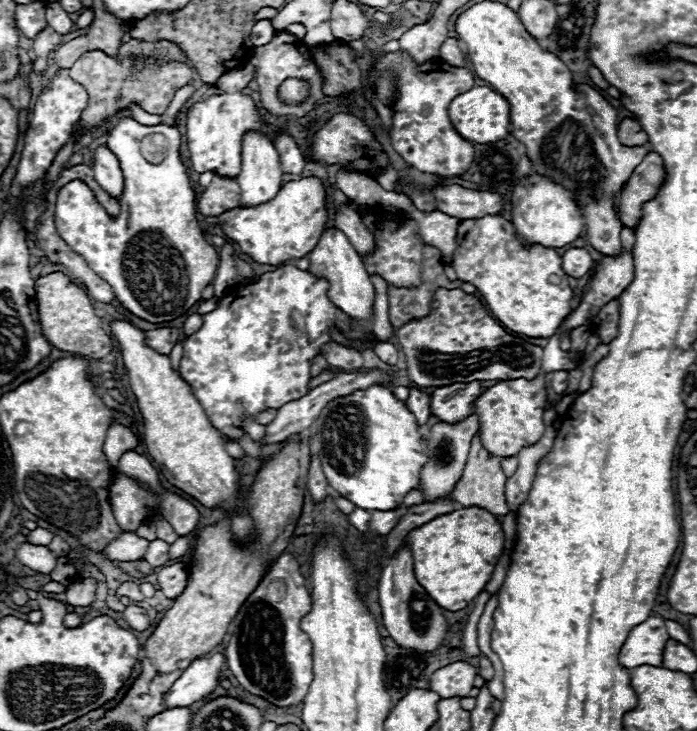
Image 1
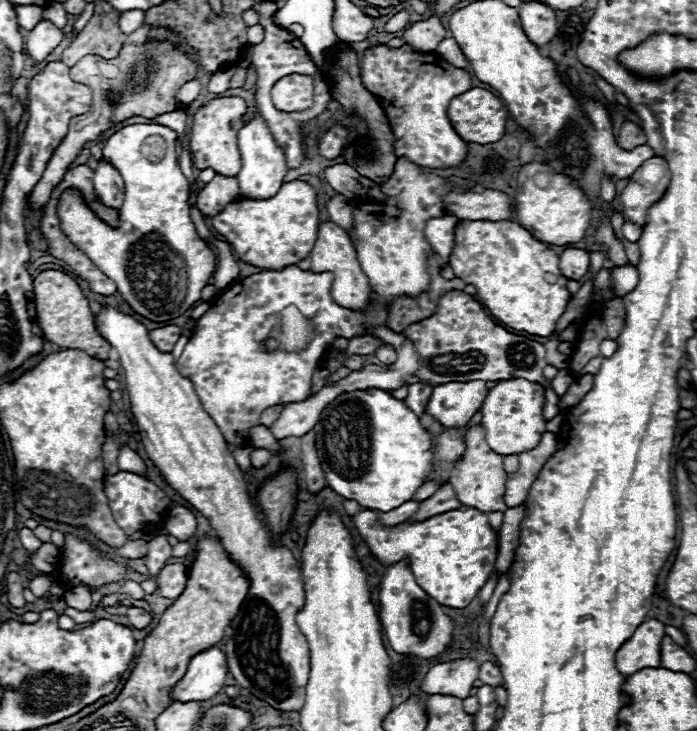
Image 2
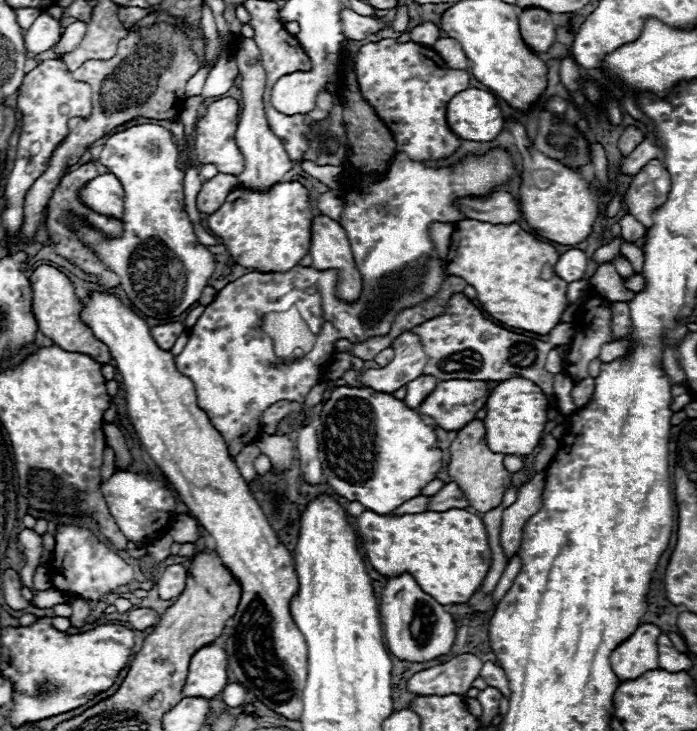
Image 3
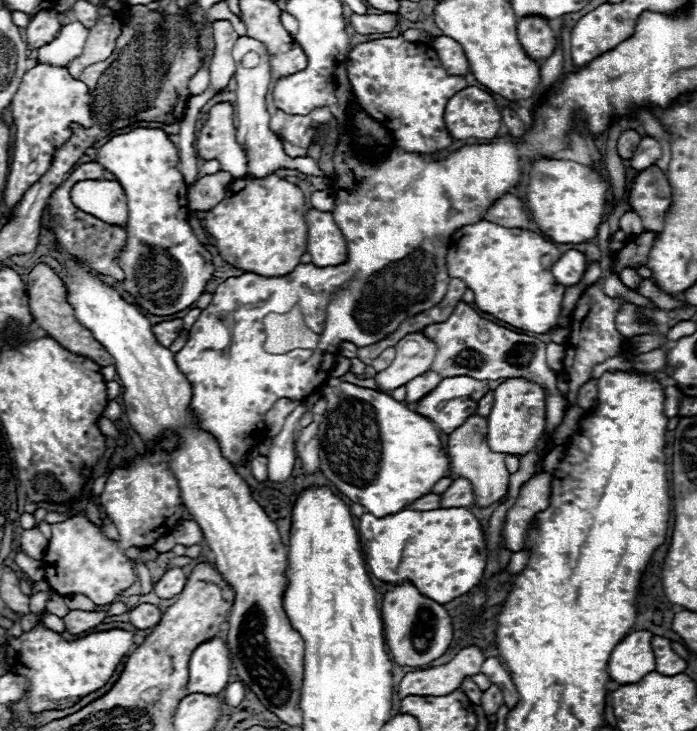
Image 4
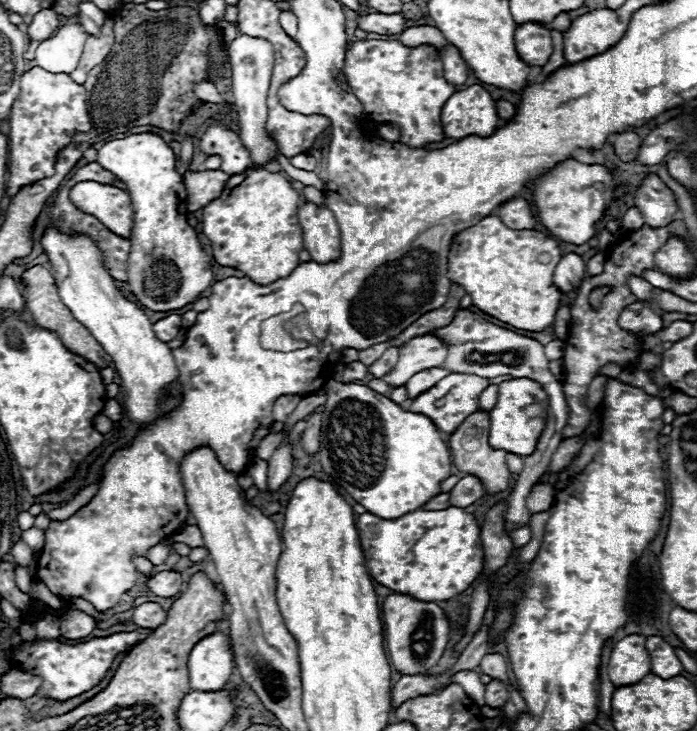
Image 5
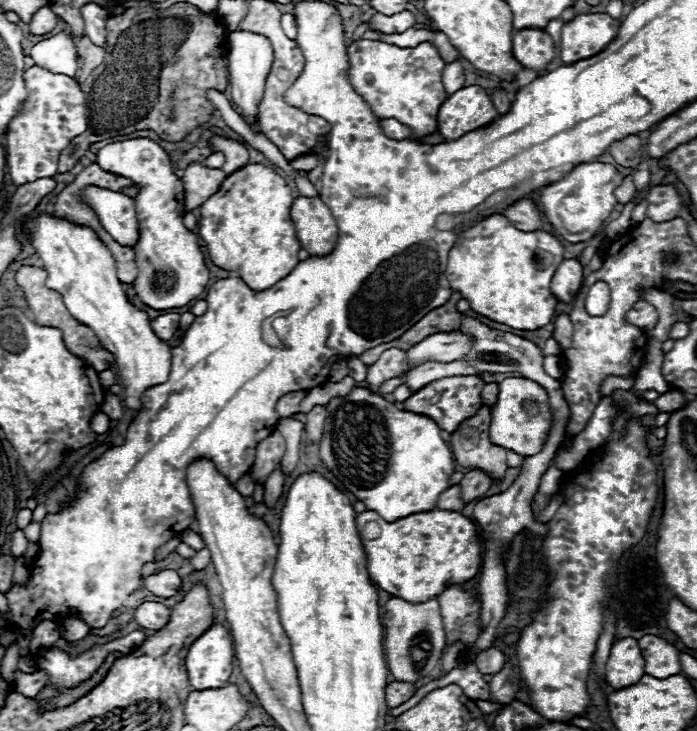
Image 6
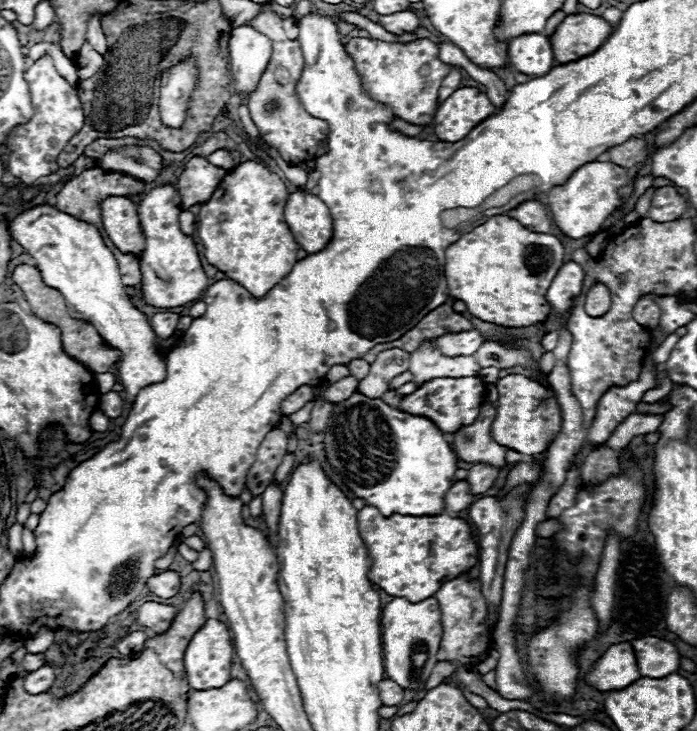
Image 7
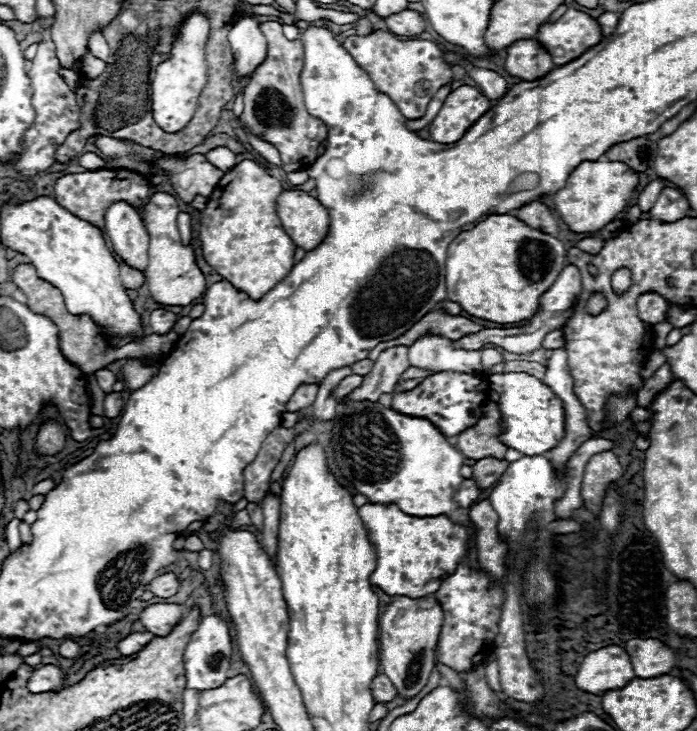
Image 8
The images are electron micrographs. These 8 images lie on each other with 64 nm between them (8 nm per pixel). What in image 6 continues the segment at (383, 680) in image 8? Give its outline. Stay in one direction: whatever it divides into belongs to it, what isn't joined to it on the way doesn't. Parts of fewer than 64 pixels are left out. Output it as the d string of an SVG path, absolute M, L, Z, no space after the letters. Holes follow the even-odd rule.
M392 682L386 688L386 700L390 708L396 708L400 704L404 704L406 700L410 700L416 694L418 686L412 682Z

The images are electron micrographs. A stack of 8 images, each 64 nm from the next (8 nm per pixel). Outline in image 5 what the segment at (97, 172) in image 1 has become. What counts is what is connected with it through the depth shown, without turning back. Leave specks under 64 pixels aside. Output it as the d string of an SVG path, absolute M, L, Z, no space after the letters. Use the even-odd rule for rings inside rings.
M78 182L70 190L70 200L82 212L96 216L106 228L118 236L130 238L132 232L132 206L128 192L100 182Z

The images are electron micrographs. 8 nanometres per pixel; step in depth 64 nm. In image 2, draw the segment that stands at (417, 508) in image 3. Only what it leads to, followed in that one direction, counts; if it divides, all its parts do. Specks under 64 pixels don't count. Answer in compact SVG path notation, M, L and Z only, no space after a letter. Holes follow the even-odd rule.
M404 502L402 506L398 506L398 508L390 510L390 512L380 512L378 510L376 514L378 514L378 518L382 520L384 526L396 526L396 524L404 522L408 516L412 516L412 512L416 512L418 506L420 506L418 502Z

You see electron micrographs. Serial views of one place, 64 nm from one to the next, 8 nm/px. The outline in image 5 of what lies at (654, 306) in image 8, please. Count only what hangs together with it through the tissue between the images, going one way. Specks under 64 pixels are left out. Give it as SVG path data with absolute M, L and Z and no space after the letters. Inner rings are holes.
M634 302L618 316L618 326L634 334L654 334L662 328L662 318L644 304Z

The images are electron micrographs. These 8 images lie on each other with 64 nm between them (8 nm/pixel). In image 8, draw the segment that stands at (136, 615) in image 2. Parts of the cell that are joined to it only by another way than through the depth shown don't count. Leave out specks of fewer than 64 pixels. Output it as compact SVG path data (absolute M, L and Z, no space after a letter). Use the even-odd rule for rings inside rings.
M150 604L140 612L140 622L154 636L166 636L182 618L180 604Z

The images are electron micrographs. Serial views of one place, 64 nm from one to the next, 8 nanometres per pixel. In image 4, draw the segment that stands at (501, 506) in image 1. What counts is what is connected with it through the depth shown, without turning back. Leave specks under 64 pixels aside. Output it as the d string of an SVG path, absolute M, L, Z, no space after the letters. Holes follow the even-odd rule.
M470 416L460 428L456 428L448 436L448 456L450 456L450 470L458 478L466 478L474 490L474 504L478 508L486 508L494 502L500 502L508 492L508 478L510 472L504 464L504 454L492 452L486 444L486 418Z

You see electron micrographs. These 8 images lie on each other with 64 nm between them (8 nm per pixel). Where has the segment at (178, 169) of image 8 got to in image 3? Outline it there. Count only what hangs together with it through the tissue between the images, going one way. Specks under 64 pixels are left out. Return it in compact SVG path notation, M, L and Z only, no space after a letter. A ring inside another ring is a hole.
M216 174L214 178L206 180L206 182L202 184L202 190L200 190L198 198L196 198L198 210L204 212L204 214L216 212L216 210L224 204L226 196L228 196L236 186L238 186L238 178L236 178L236 176L230 176L230 174Z

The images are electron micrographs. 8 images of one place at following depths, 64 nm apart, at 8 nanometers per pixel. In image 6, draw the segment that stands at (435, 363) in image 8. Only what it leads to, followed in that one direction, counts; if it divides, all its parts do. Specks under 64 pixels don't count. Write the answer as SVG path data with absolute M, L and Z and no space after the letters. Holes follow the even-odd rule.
M448 362L448 364L420 364L416 366L408 378L406 384L412 392L418 392L420 388L424 388L426 384L446 378L446 376L460 376L460 374L478 374L474 368L468 368L464 362Z

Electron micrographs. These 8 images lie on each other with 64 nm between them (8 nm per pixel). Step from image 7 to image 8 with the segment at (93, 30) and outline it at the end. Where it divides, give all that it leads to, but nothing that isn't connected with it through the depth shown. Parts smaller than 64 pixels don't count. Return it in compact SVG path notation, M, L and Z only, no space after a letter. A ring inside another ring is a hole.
M92 32L90 34L90 40L88 40L88 48L94 56L100 56L100 60L108 60L110 58L110 48L102 36L102 32Z

